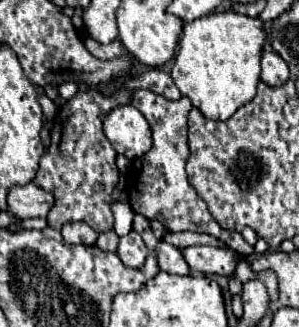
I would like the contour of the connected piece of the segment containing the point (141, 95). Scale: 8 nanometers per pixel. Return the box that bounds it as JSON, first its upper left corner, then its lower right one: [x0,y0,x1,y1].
[127,89,253,257]

